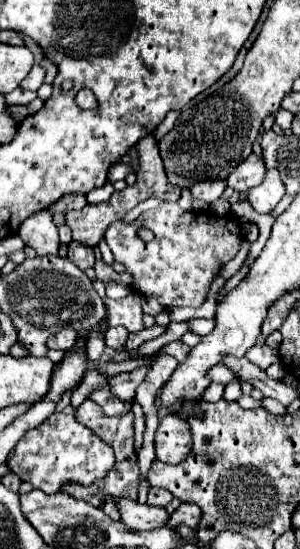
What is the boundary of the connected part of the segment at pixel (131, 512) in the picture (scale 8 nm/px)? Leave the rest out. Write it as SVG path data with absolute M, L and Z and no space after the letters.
M119 498L117 508L121 514L121 522L133 530L155 530L155 528L165 526L169 518L165 508L157 508L151 504L139 504L135 500L131 502L129 498Z

